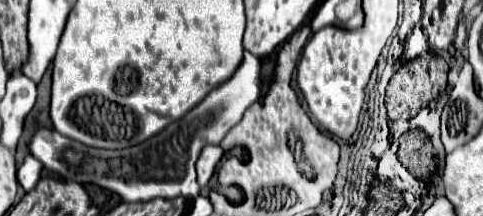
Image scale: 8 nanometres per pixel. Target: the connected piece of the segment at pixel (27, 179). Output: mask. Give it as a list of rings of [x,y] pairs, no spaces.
[[[28,156],[28,158],[24,160],[24,164],[22,164],[22,166],[20,166],[20,170],[18,170],[18,180],[20,180],[20,184],[24,186],[24,190],[26,190],[26,192],[28,192],[28,190],[32,190],[32,188],[36,186],[36,182],[40,180],[42,170],[44,170],[42,162],[40,162],[40,160],[36,160],[34,156]]]

